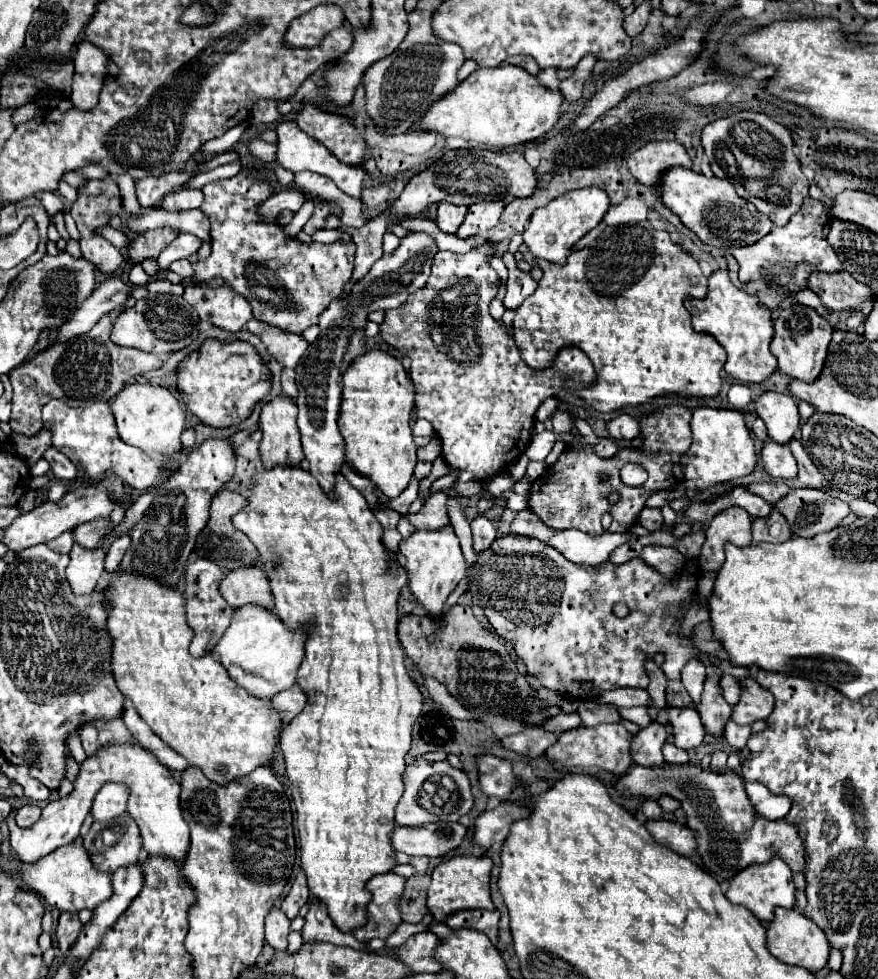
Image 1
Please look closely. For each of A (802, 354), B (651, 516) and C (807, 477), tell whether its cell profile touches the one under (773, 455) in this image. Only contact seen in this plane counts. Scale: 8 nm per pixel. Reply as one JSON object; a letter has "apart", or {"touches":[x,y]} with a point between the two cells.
{"A":"apart","B":"apart","C":{"touches":[795,459]}}

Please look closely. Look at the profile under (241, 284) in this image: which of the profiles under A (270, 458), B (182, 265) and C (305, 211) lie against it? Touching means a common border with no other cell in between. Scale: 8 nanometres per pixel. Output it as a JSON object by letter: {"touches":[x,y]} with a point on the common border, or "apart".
{"A":"apart","B":{"touches":[193,270]},"C":{"touches":[285,233]}}

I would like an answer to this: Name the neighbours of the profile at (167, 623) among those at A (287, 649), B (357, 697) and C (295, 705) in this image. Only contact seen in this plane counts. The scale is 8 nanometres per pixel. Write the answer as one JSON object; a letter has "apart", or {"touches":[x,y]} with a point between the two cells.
{"A":{"touches":[237,682]},"B":{"touches":[280,735]},"C":{"touches":[278,710]}}

